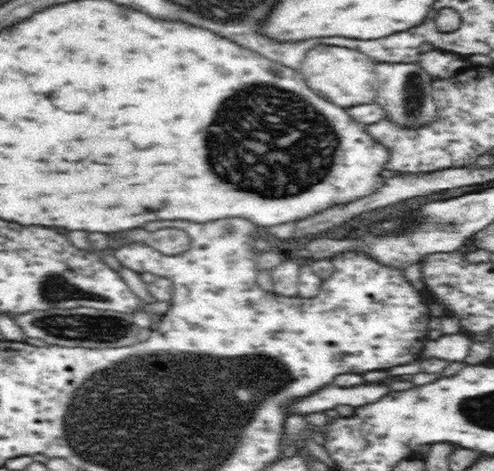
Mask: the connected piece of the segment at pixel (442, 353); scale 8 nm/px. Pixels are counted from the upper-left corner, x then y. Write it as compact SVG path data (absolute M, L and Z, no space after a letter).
M460 331L456 334L442 334L437 339L430 339L424 343L420 351L420 358L439 358L449 362L464 361L474 344L474 337Z

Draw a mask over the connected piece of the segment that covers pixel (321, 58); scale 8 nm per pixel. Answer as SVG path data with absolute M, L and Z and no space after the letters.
M320 44L320 48L312 48L300 66L300 72L306 84L326 100L338 104L342 108L355 107L358 104L374 103L376 92L376 74L374 74L374 61L362 52L354 52L350 48L328 46Z

